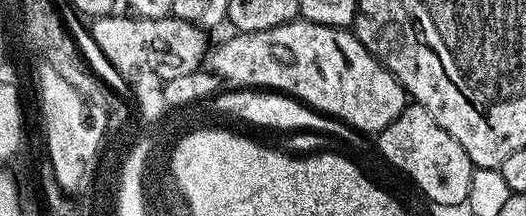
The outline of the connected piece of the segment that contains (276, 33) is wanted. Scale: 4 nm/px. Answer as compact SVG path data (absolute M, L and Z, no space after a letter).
M296 20L277 28L265 28L261 32L232 33L232 38L210 47L205 59L206 69L215 73L224 83L235 88L266 88L290 94L306 103L312 110L328 115L359 132L378 132L387 127L408 105L407 91L398 80L382 66L361 44L361 40L350 29L325 24L313 24Z

